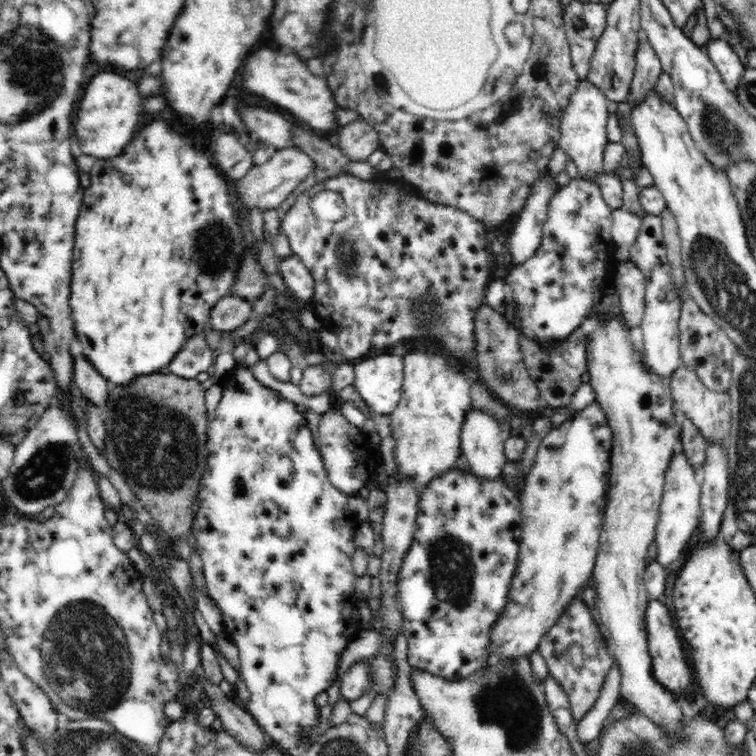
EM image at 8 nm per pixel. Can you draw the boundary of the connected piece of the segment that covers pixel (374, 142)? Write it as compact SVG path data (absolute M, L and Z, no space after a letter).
M358 116L354 122L339 129L338 147L354 162L368 160L381 142L377 130L363 117Z

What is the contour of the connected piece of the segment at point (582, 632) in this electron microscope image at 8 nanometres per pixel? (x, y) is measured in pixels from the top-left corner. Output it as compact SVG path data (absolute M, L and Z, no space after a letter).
M576 596L558 622L542 636L538 651L544 657L549 675L562 686L570 702L573 719L579 721L594 706L600 690L606 680L608 670L612 668L615 658L608 640L598 625L595 613Z

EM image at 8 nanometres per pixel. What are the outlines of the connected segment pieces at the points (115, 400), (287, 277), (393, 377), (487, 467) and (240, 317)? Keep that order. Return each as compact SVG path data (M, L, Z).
M168 373L146 374L126 386L116 385L108 394L104 420L107 438L104 439L105 457L112 468L124 478L134 496L150 513L159 530L170 542L187 537L192 529L192 502L197 496L199 482L207 470L208 410L204 401L204 388L197 379L186 380Z
M294 254L276 261L282 287L288 289L296 299L310 303L314 297L315 280L308 267Z
M401 350L395 355L376 355L354 365L353 385L373 414L389 415L398 406L404 382L404 362Z
M473 407L466 412L462 423L461 452L468 460L469 470L483 480L502 478L502 470L509 462L504 452L506 425L498 421L493 414L485 412L485 410L476 410Z
M227 295L212 308L208 328L230 333L246 324L253 310L251 302L235 295Z

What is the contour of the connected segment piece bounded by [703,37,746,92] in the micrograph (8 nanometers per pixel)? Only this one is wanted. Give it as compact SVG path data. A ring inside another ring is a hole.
M723 37L708 40L703 45L706 54L714 63L716 69L723 78L725 85L729 87L730 92L735 92L743 78L745 67L740 58L732 48L732 45Z

